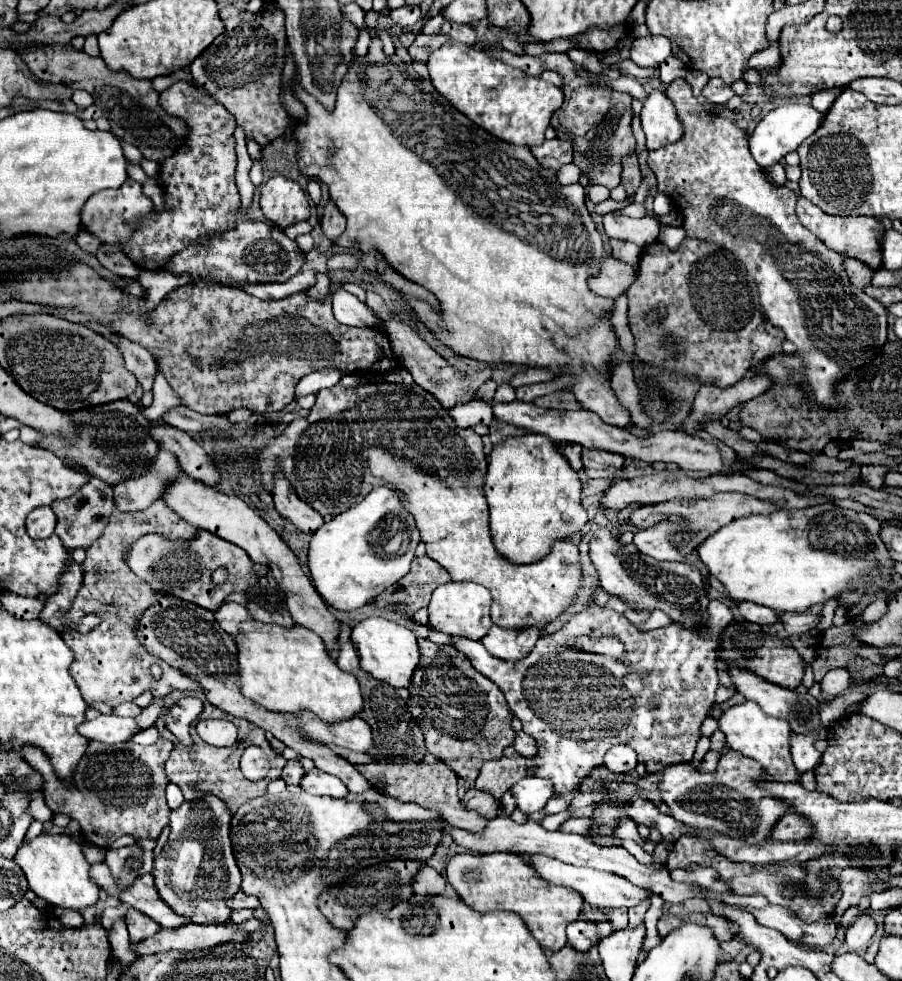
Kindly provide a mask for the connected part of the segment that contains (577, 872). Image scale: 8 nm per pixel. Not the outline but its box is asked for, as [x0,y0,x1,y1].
[523,854,647,908]

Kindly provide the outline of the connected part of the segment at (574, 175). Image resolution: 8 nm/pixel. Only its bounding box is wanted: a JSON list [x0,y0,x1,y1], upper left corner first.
[557,164,581,186]

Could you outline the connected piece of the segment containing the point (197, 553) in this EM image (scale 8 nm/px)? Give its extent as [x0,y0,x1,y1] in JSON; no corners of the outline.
[125,530,269,612]

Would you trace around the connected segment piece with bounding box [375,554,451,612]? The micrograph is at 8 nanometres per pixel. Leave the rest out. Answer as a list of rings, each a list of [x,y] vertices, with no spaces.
[[[425,554],[421,558],[415,558],[409,574],[405,574],[399,582],[391,584],[385,592],[381,592],[375,598],[375,604],[379,608],[385,608],[389,604],[405,602],[405,606],[409,606],[409,610],[417,612],[419,608],[429,604],[431,592],[439,584],[445,584],[445,582],[451,582],[447,570],[441,568],[441,564],[437,564],[435,560],[431,560]]]

